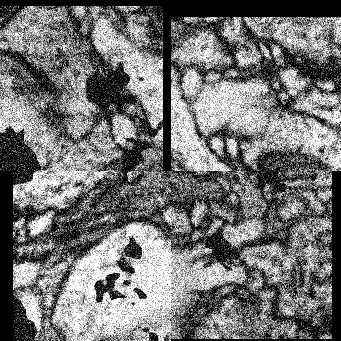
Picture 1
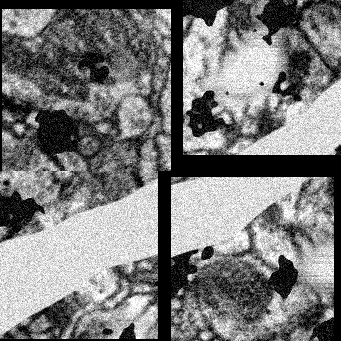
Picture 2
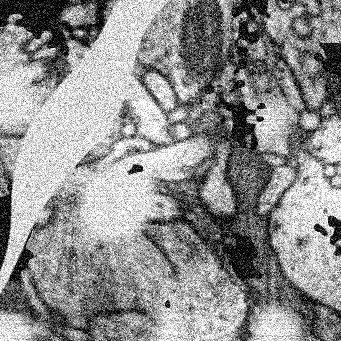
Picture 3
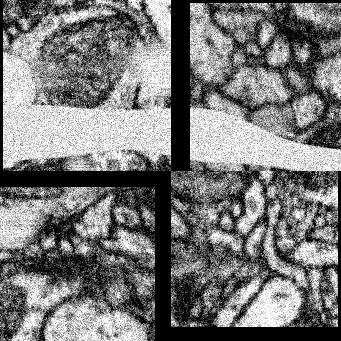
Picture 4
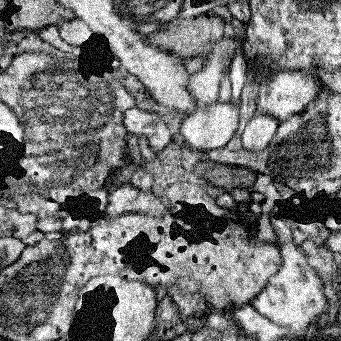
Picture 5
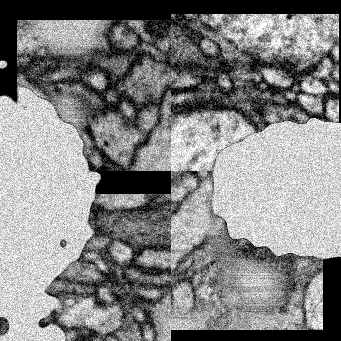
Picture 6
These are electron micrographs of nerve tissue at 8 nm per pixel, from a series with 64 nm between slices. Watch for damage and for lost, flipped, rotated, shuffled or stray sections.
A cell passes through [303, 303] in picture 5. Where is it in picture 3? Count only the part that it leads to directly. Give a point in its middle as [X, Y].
[332, 142]

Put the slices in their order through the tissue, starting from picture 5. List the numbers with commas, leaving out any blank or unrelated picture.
5, 2, 4, 6, 1, 3

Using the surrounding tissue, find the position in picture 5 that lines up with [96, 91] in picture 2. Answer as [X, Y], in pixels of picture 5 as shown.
[103, 141]

